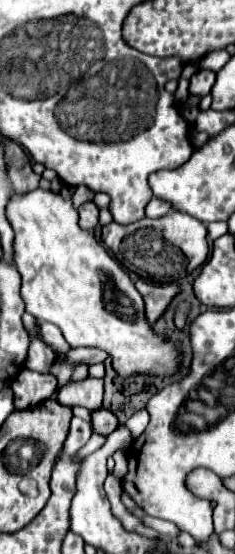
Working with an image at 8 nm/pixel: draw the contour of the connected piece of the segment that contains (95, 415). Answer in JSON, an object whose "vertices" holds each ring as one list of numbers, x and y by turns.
{"vertices":[[99,409,99,411,91,411,91,423,93,423,93,431,97,435,111,435,111,431,115,431,119,427,119,421,117,417,107,411,107,409]]}

